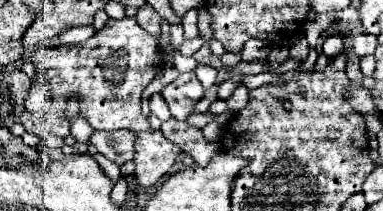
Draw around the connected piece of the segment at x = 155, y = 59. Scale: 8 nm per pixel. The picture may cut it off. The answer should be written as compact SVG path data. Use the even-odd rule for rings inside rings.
M125 17L121 21L115 21L115 19L109 19L107 25L97 31L89 41L81 43L81 45L75 45L73 47L43 47L40 43L36 49L29 55L30 62L35 66L35 75L37 73L45 73L49 83L51 83L51 101L45 103L43 99L37 99L35 103L31 101L27 105L27 97L24 102L24 110L20 116L20 123L25 127L25 130L32 132L38 137L44 138L48 134L55 134L62 138L71 134L70 123L66 115L65 101L72 95L79 95L81 97L81 115L91 123L93 129L99 129L99 131L115 131L115 129L131 129L135 131L137 135L137 171L135 171L135 177L141 177L137 179L141 187L151 187L155 185L163 175L169 173L169 169L173 167L175 163L175 155L177 155L177 149L173 143L169 143L161 131L153 129L149 125L149 121L143 117L141 113L141 95L143 95L143 89L153 81L153 77L159 73L161 65L163 65L163 55L157 47L157 39L143 31L137 21L133 17ZM157 141L159 149L157 153L153 151L153 143Z

